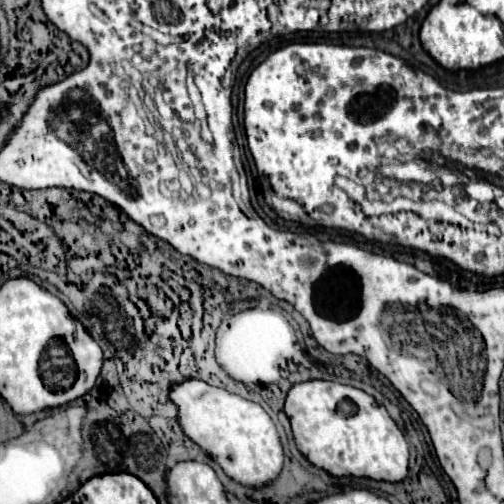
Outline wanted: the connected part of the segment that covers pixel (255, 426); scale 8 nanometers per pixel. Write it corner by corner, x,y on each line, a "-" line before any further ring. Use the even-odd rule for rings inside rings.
185,379
169,387
169,399
179,409
183,433
195,441
233,481
249,487
263,487
283,467
283,447
277,429
265,409
253,401
217,389
199,379

